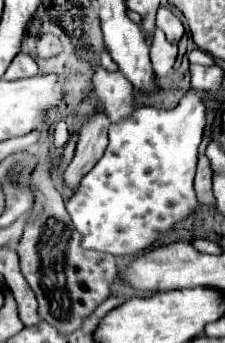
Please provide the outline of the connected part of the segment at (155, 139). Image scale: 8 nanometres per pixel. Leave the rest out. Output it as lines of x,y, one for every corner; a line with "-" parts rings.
187,91
175,109
137,107
131,117
113,123
105,155
67,201
67,211
83,235
83,247
137,257
187,219
197,207
193,177
203,129
205,105
195,91

